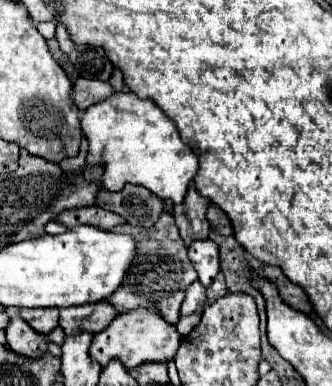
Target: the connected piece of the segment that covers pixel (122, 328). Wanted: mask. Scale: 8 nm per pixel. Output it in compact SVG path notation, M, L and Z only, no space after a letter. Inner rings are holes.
M134 309L118 315L102 333L96 333L90 345L90 355L104 367L110 359L120 359L128 369L136 369L144 363L168 363L174 359L182 335L176 325L168 323L156 309Z

